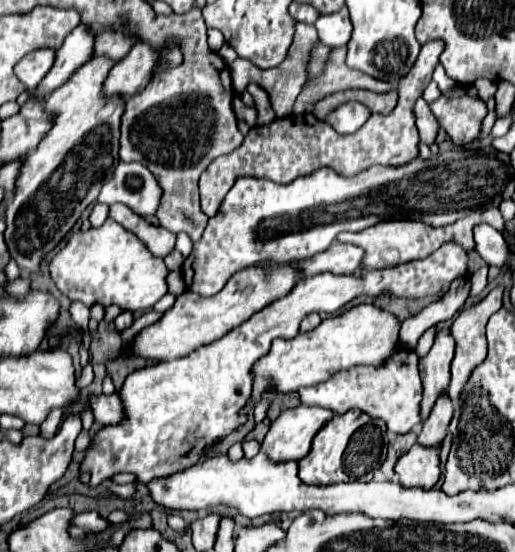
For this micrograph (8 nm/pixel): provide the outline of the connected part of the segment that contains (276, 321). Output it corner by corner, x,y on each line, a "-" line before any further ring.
447,242
427,258
363,272
361,276
323,274
299,280
289,294
255,312
247,322
233,328
223,338
199,346
183,358
163,360
129,374
119,390
123,420
95,432
79,464
79,472
91,474
91,488
121,472
135,474
135,478
145,484
155,476
169,476
177,472
177,468
199,462
207,448
245,424
247,414
241,414
241,410
251,400
251,364
269,352
275,338
293,338
299,334
299,322
307,314
333,314
361,294
375,298
385,290
405,298
441,298
451,282
465,274
465,250
455,242

